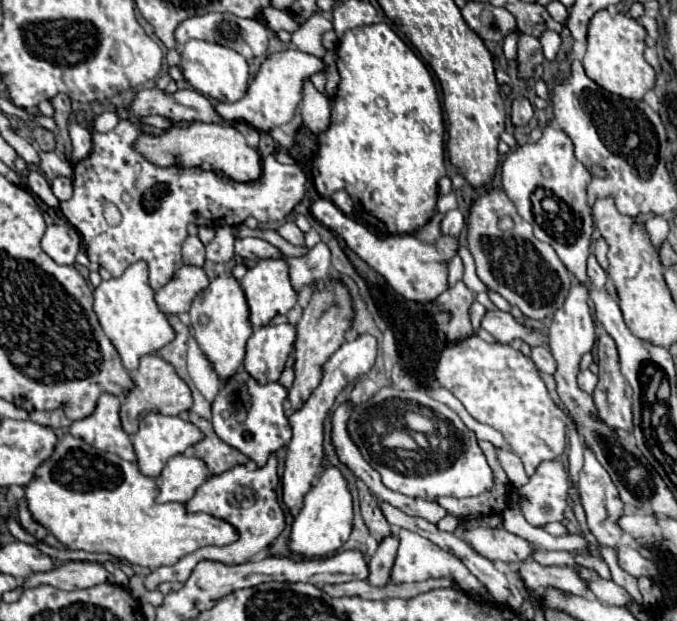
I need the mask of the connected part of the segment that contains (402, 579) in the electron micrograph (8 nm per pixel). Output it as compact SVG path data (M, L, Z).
M402 529L400 531L400 547L398 547L398 555L396 555L396 563L392 569L392 581L394 583L414 583L414 581L426 581L432 577L450 577L454 579L464 591L470 593L484 593L482 583L462 565L460 559L456 559L452 553L442 551L438 545L434 545L432 541L420 537L414 531Z

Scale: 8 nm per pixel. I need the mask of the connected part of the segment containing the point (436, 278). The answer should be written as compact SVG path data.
M318 199L312 203L312 215L316 221L338 233L348 247L362 257L372 269L376 269L396 293L410 301L426 303L430 299L436 299L440 293L448 289L448 267L442 261L448 261L454 257L458 243L452 237L440 237L436 245L428 245L418 241L412 235L376 235L362 223L350 219L344 215L330 199Z

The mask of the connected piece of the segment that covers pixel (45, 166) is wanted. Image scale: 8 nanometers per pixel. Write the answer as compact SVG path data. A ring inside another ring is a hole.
M40 151L38 167L50 181L56 177L72 177L72 165L66 159L58 157L54 151Z

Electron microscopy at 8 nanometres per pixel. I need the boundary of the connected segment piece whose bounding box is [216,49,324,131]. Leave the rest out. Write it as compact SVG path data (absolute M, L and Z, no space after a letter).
M284 49L272 53L262 61L260 71L248 85L246 95L236 103L226 103L226 105L218 103L216 111L226 119L234 119L234 121L244 119L248 125L252 125L258 131L270 131L274 127L282 127L288 121L292 121L296 115L296 107L302 99L304 81L318 71L324 71L324 63L314 55L300 53L298 49Z

